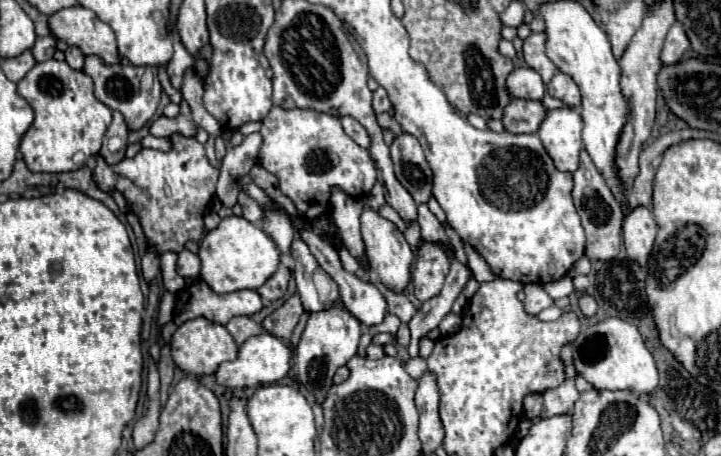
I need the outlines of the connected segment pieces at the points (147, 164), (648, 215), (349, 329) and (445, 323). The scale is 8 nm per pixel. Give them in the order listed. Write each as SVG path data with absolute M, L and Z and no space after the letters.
M171 135L171 141L171 153L141 149L135 157L115 165L107 165L103 157L97 157L93 169L93 181L101 191L119 191L125 197L129 211L139 217L147 245L153 245L159 255L167 251L179 253L189 239L199 241L203 237L203 215L215 195L219 177L219 171L211 167L205 157L205 147L197 139Z
M635 207L623 221L623 241L627 255L635 259L639 265L647 265L649 253L653 249L653 241L657 235L657 223L649 207Z
M335 303L333 309L313 313L307 319L307 327L305 327L303 335L301 335L301 341L299 341L297 349L295 349L295 369L297 369L299 381L317 399L319 405L325 401L327 391L333 385L335 371L341 365L345 365L357 353L359 339L361 339L359 321L351 313L341 309L339 303Z
M449 313L441 323L439 323L439 331L441 335L453 335L457 333L461 327L461 317L455 315L455 313Z

